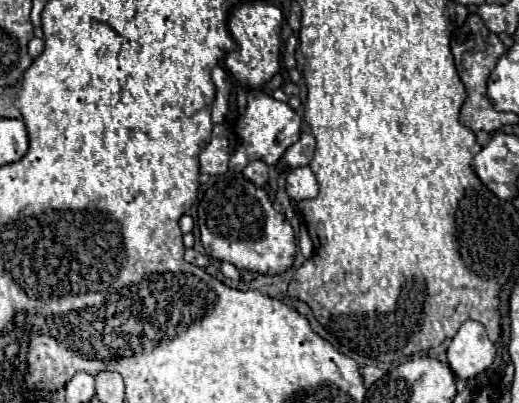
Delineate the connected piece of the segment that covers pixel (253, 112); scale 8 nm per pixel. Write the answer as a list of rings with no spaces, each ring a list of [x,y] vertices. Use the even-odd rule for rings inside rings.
[[[250,92],[248,106],[246,106],[242,118],[236,124],[236,134],[240,138],[240,148],[230,158],[230,170],[242,172],[248,162],[262,160],[268,166],[274,166],[274,168],[288,174],[290,168],[282,168],[282,164],[278,164],[278,160],[282,160],[282,152],[286,152],[286,148],[290,148],[290,144],[294,144],[294,140],[298,140],[300,124],[302,124],[300,116],[288,104],[274,100],[266,92]]]

